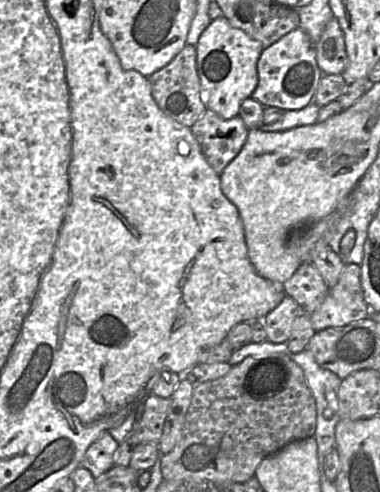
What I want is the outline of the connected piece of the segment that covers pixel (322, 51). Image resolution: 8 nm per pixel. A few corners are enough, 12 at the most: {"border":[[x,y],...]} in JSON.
{"border":[[336,17],[315,49],[323,75],[344,73],[348,56]]}

